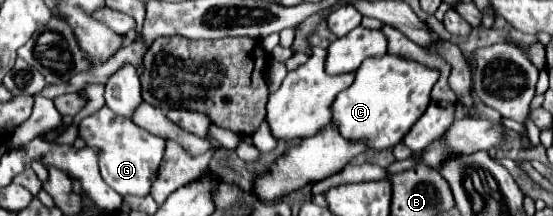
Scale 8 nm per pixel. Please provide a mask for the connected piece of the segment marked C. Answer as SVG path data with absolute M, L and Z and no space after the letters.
M384 54L380 58L366 58L356 70L354 84L342 90L332 108L332 122L342 138L362 142L368 150L394 148L412 124L424 114L430 102L430 90L438 80L438 72L418 62Z

